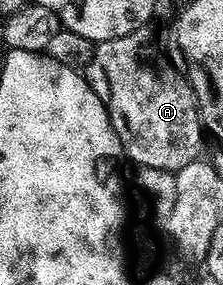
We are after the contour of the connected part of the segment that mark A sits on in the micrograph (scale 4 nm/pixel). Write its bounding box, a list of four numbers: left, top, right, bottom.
[84,29,202,172]

